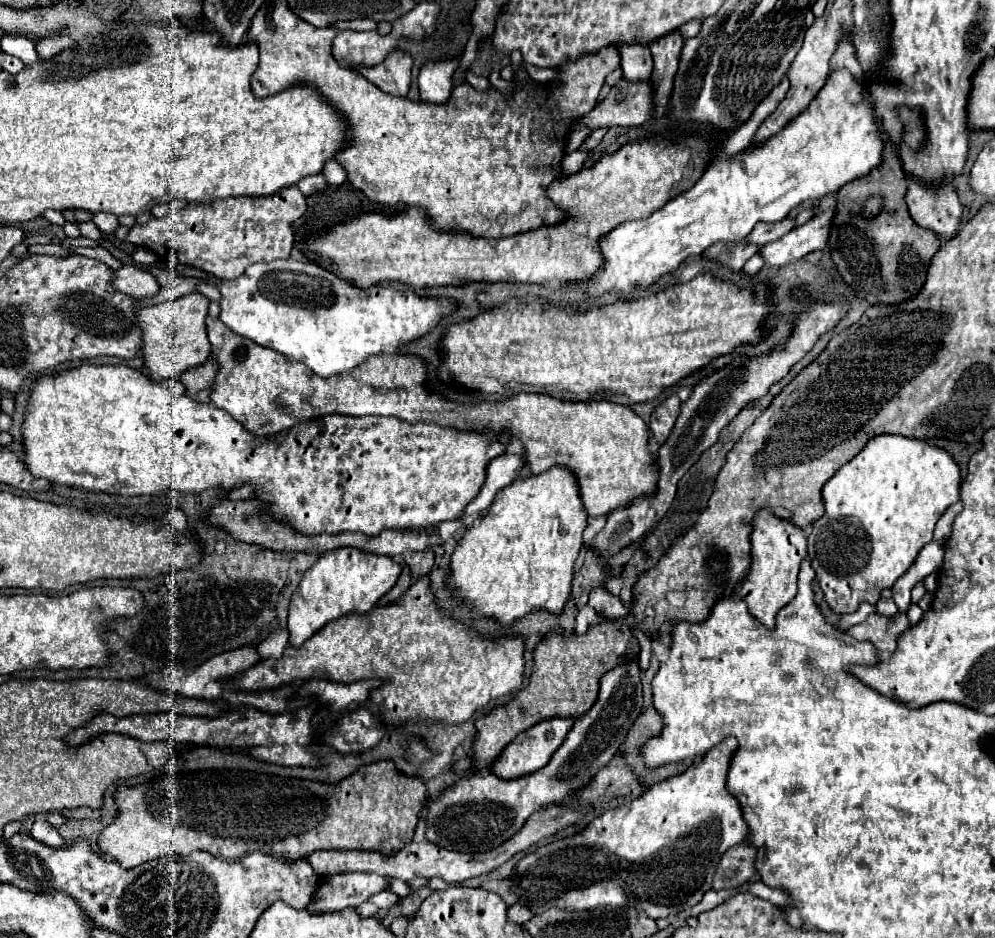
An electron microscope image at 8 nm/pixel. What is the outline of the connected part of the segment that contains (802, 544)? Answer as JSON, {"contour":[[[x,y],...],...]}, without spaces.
{"contour":[[[769,508],[757,510],[751,522],[751,566],[737,594],[747,602],[749,612],[767,628],[775,626],[775,614],[795,598],[797,578],[803,558],[807,556],[807,536],[795,524],[777,518]]]}

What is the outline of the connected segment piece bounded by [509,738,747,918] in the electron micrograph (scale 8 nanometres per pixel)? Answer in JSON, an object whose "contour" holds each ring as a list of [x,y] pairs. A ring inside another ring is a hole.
{"contour":[[[725,738],[721,744],[713,746],[707,756],[703,756],[699,766],[691,766],[681,776],[651,786],[635,800],[601,812],[601,816],[589,822],[583,832],[571,838],[553,840],[535,852],[525,854],[513,868],[515,888],[509,888],[509,892],[515,894],[519,902],[525,902],[525,906],[535,914],[549,908],[569,912],[591,912],[595,908],[607,910],[625,906],[633,900],[635,908],[645,912],[649,918],[665,918],[695,906],[703,892],[711,888],[711,878],[723,852],[743,842],[747,834],[741,808],[725,786],[725,776],[735,748],[737,740]]]}

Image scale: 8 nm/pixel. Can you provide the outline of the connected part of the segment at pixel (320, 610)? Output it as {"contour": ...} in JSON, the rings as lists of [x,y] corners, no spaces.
{"contour":[[[337,548],[325,552],[303,574],[299,588],[295,590],[289,606],[289,634],[291,644],[303,644],[325,624],[339,620],[347,614],[369,612],[381,596],[385,596],[401,576],[401,564],[389,556],[377,556],[357,548]]]}

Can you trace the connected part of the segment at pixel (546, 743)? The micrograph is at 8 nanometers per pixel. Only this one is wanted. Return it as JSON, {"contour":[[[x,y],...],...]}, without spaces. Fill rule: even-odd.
{"contour":[[[553,718],[553,720],[545,720],[545,722],[539,722],[535,726],[531,726],[529,730],[521,732],[521,736],[517,736],[517,740],[513,740],[503,752],[501,756],[493,762],[491,766],[491,772],[499,778],[505,778],[505,780],[513,780],[513,778],[519,778],[519,776],[525,776],[525,774],[531,774],[539,768],[543,768],[551,754],[563,744],[567,732],[571,730],[573,726],[573,718]]]}

